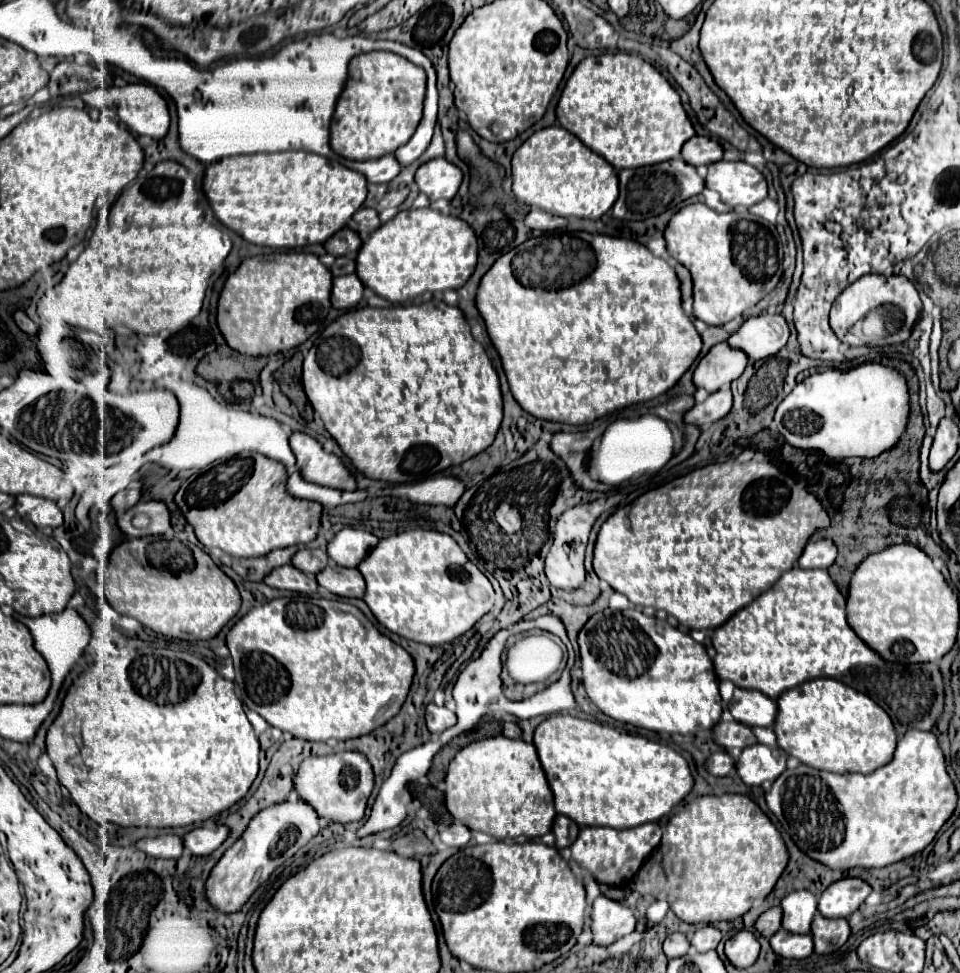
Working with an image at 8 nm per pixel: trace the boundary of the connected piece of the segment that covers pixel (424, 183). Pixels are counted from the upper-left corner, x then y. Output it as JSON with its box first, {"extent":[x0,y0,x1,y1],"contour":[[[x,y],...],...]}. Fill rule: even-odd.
{"extent":[415,157,463,201],"contour":[[[445,157],[423,163],[415,173],[415,183],[419,191],[429,197],[429,201],[437,199],[451,201],[461,185],[461,179],[463,179],[461,169],[449,163]]]}

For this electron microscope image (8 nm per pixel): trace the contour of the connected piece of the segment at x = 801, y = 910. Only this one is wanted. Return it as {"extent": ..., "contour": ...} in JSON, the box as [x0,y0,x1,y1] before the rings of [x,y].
{"extent":[783,891,817,933],"contour":[[[793,891],[783,901],[783,929],[811,933],[811,921],[817,911],[817,897],[809,891]]]}

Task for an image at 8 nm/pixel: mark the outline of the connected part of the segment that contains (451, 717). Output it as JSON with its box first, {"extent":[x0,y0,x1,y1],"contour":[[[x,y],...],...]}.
{"extent":[425,703,457,733],"contour":[[[435,703],[427,705],[425,719],[427,719],[427,727],[431,733],[441,733],[441,731],[449,729],[451,725],[455,725],[455,721],[457,721],[453,711],[449,711],[445,707],[437,707]]]}

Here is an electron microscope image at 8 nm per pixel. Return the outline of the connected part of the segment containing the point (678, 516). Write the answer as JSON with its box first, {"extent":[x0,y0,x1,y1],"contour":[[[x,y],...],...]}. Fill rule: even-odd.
{"extent":[593,459,829,629],"contour":[[[727,459],[645,491],[631,505],[619,507],[597,535],[593,569],[599,579],[623,593],[633,605],[663,609],[689,629],[709,629],[723,625],[739,609],[765,593],[797,563],[809,537],[827,525],[829,515],[823,505],[795,477],[783,473],[771,461],[753,459],[739,463]],[[783,487],[791,489],[785,505]]]}

